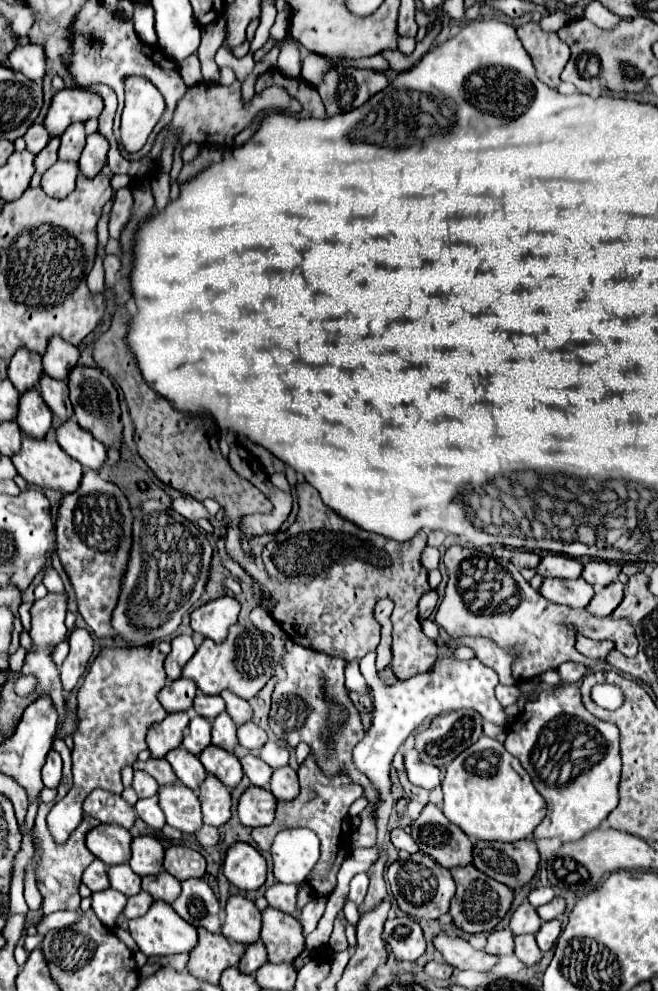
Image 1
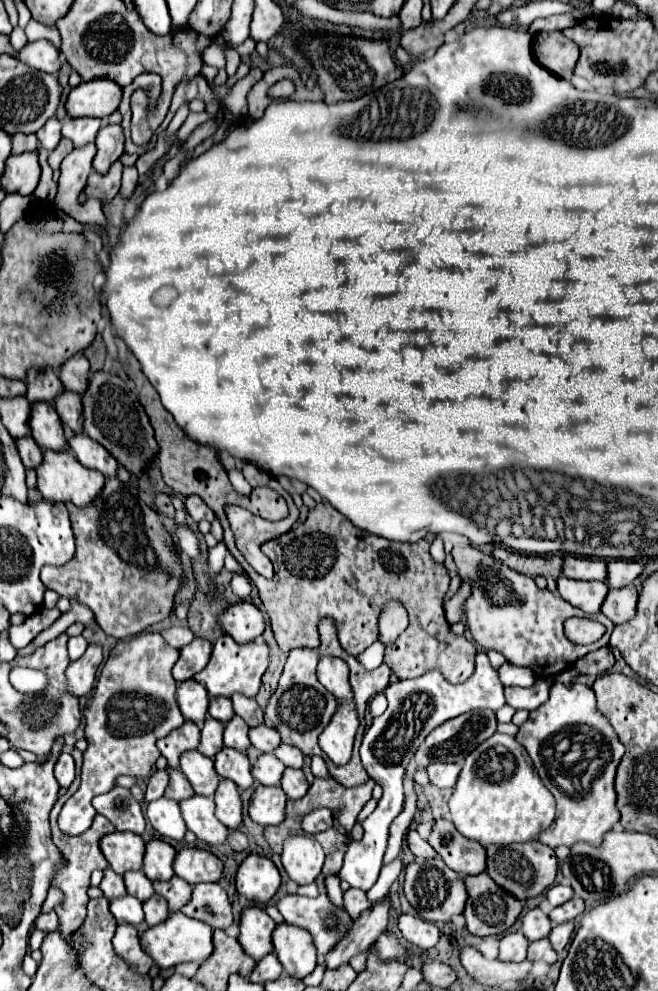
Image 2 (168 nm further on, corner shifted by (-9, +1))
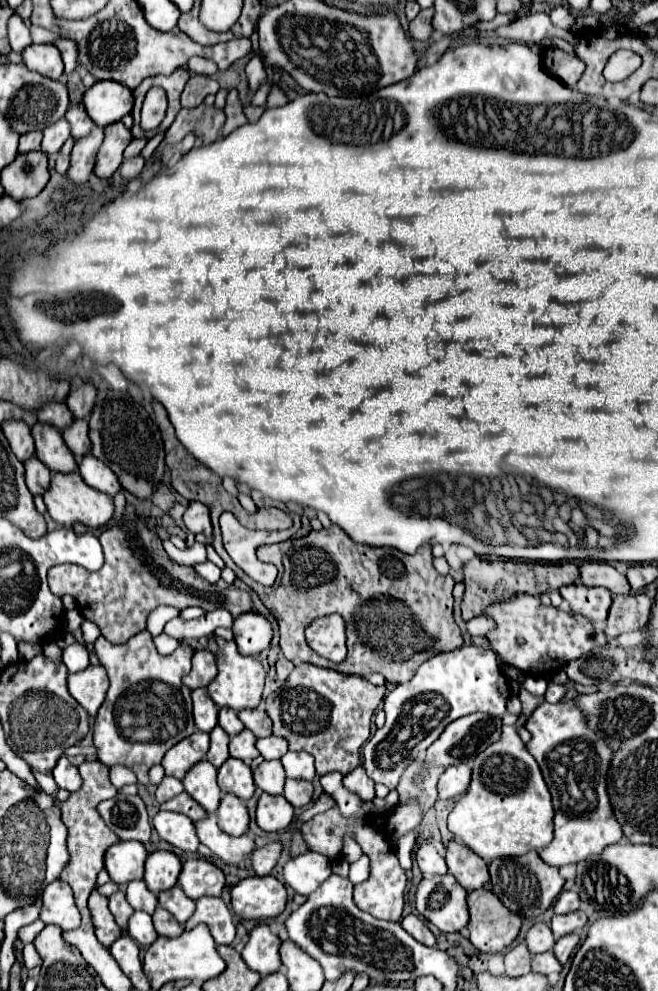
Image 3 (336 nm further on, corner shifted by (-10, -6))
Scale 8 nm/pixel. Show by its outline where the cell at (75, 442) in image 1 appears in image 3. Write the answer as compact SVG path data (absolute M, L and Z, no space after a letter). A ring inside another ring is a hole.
M86 454L86 458L80 460L78 470L80 470L84 482L92 488L98 488L98 490L102 490L110 496L114 496L116 492L122 490L122 486L118 482L118 478L114 476L114 472L108 466L104 466L98 458L94 458L92 454Z

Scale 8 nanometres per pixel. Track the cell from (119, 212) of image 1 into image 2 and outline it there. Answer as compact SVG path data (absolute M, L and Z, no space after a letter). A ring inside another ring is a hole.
M125 167L123 169L123 185L121 185L121 195L123 197L129 197L135 191L137 179L139 179L139 173L137 173L135 167Z

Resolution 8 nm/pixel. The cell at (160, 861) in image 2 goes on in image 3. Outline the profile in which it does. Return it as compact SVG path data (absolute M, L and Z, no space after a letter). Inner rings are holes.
M156 850L146 860L144 882L150 892L158 894L158 892L168 890L176 884L180 870L182 870L182 862L174 852Z

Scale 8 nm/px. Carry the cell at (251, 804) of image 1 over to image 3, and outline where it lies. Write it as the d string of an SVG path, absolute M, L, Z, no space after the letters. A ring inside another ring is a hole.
M262 794L256 808L256 824L264 832L278 832L288 828L288 824L294 818L294 808L290 802L286 802L284 796L272 796Z

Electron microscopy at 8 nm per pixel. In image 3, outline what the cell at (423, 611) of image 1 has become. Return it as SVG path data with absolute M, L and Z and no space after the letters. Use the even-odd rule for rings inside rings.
M476 556L464 566L464 600L462 600L462 618L470 620L482 614L482 608L494 600L510 598L518 592L540 596L548 588L560 588L566 584L574 584L578 580L578 566L572 562L562 564L540 564L540 562L514 562L514 560L496 560Z

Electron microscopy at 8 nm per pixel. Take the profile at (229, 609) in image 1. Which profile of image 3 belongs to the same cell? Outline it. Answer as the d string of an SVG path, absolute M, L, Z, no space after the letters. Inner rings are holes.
M246 612L234 618L232 632L240 654L256 656L264 648L268 648L272 640L272 624L256 612Z

